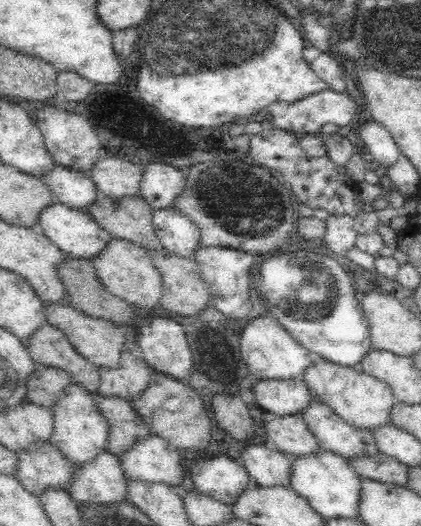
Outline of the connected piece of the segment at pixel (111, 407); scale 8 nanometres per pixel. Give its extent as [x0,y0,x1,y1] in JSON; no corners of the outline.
[95,393,153,456]

